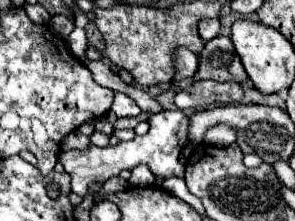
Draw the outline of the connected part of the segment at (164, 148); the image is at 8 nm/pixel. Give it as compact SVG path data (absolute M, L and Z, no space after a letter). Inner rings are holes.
M164 110L154 114L152 126L144 136L136 136L130 142L118 142L116 146L88 146L84 150L68 150L60 152L60 162L72 178L72 192L78 196L86 196L90 184L104 184L112 176L120 176L122 170L134 170L138 164L146 164L158 180L166 180L170 176L184 176L184 166L178 160L182 146L188 142L188 126L190 120L182 110Z

